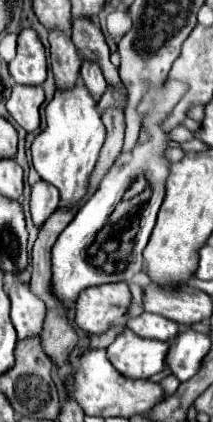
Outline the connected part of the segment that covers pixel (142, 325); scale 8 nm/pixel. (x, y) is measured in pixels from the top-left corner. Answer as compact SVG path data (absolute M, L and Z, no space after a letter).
M142 313L134 319L130 319L128 329L132 329L140 337L158 339L158 341L168 341L168 339L176 337L176 333L178 333L176 323L172 323L170 319L164 319L162 315L156 315L156 313Z

